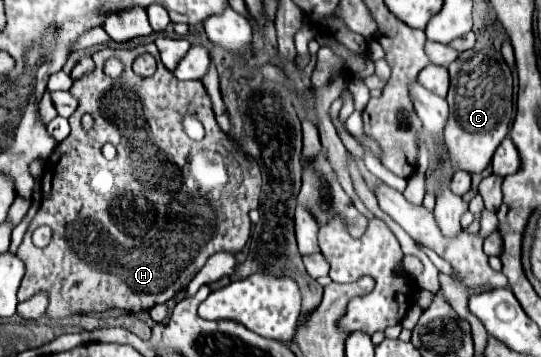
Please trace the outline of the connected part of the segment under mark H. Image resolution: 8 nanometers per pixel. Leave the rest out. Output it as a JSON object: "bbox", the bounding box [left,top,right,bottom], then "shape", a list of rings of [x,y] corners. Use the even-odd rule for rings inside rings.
{"bbox":[16,42,262,318],"shape":[[[154,42],[132,50],[104,48],[98,50],[92,58],[96,62],[96,70],[76,80],[70,88],[70,94],[78,100],[76,112],[68,118],[72,132],[56,146],[54,154],[50,156],[50,176],[42,176],[42,204],[16,252],[16,256],[26,264],[18,300],[24,302],[36,292],[48,292],[48,318],[68,318],[84,312],[106,312],[110,308],[140,312],[172,300],[176,292],[184,290],[190,284],[190,280],[206,264],[208,256],[216,252],[236,254],[244,248],[250,236],[248,212],[252,208],[258,208],[262,184],[258,166],[238,164],[238,158],[242,160],[240,148],[236,148],[236,144],[228,140],[228,136],[218,128],[212,102],[202,82],[178,80],[162,64]],[[144,52],[152,54],[158,60],[158,70],[150,78],[140,78],[132,72],[134,58]],[[106,58],[122,60],[124,72],[118,78],[104,74]],[[84,114],[90,114],[94,118],[94,126],[90,130],[84,130],[80,126],[80,118]],[[186,114],[194,114],[206,128],[206,138],[202,142],[194,142],[186,136],[182,126],[182,118]],[[104,142],[112,142],[116,146],[116,160],[106,160],[102,156],[100,148]],[[42,224],[50,226],[54,234],[50,244],[40,250],[32,244],[30,236],[32,230]],[[182,250],[184,262],[172,262]]]}

